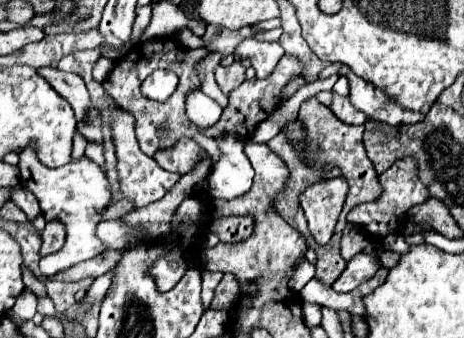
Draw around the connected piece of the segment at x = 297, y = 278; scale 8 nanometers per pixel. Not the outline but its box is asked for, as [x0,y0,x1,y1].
[287,257,315,293]

